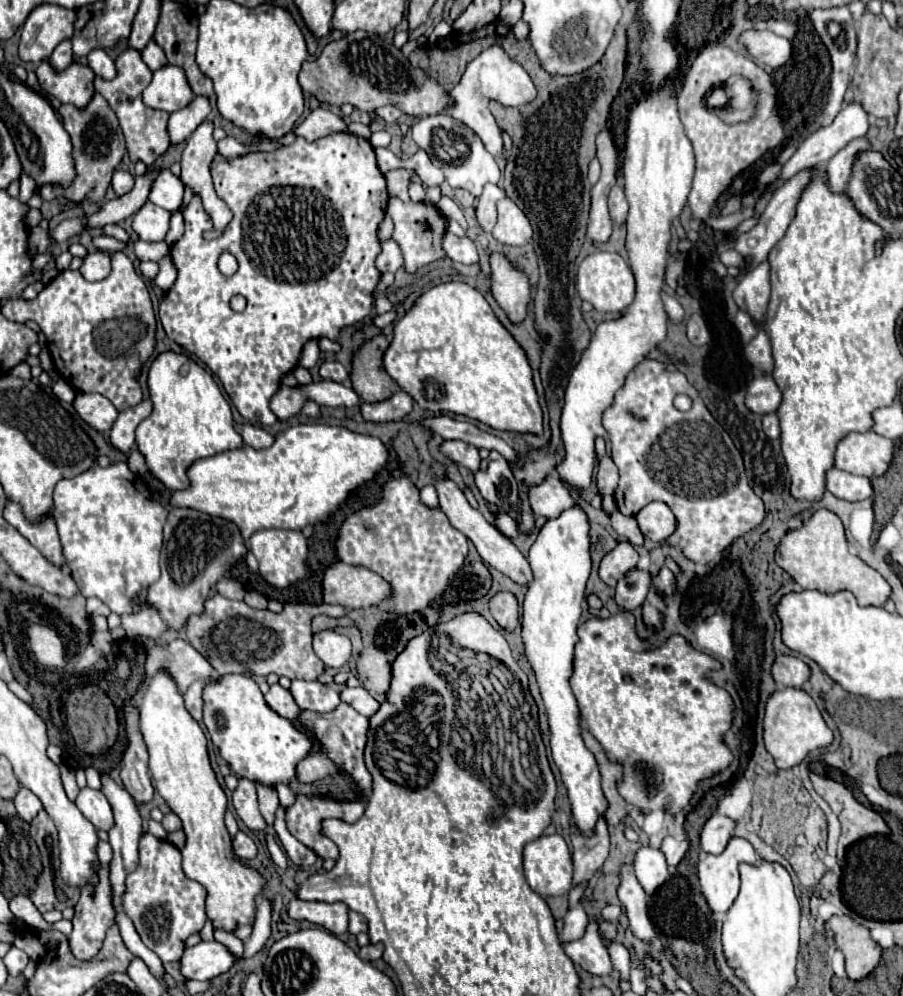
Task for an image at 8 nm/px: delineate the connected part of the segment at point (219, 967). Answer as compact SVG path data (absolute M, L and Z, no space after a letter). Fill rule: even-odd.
M216 940L186 948L180 958L180 974L188 980L210 980L234 966L234 956Z

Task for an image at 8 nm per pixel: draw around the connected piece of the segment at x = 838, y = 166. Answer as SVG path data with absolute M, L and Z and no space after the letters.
M866 138L852 140L852 144L842 148L836 156L832 156L832 160L828 160L826 174L828 174L830 190L842 192L848 186L848 180L852 178L852 164L856 162L856 156L860 152L866 152L868 148L872 148L870 140L866 140Z

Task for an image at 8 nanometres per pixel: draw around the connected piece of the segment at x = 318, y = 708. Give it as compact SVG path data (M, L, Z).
M292 680L290 694L294 696L300 710L314 710L314 712L330 712L340 704L338 692L320 682L308 680Z

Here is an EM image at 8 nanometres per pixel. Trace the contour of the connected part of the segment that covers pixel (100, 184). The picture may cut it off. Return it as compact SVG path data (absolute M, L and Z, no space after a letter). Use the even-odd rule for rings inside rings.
M94 94L86 108L62 104L58 108L58 114L62 118L64 130L70 134L70 140L72 140L72 158L76 164L76 180L68 188L56 188L56 184L44 184L44 188L40 188L40 196L44 200L66 198L66 200L72 200L78 204L82 204L84 200L98 204L104 200L110 180L126 154L126 144L124 144L124 136L120 132L118 118L100 94Z

